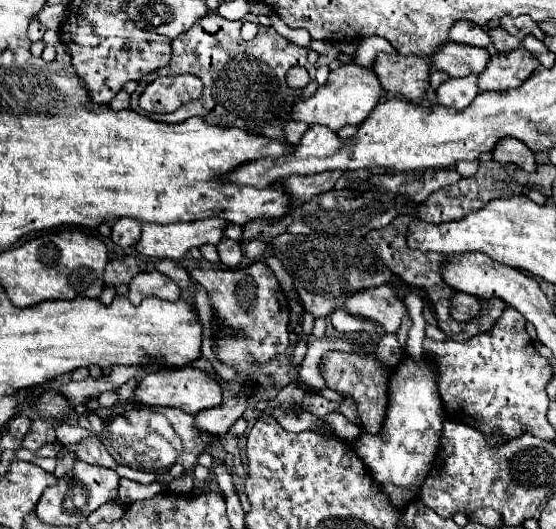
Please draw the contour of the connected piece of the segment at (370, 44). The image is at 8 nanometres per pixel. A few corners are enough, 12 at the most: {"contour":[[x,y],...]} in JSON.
{"contour":[[381,37],[359,41],[351,55],[355,65],[371,67],[377,53],[397,51]]}

